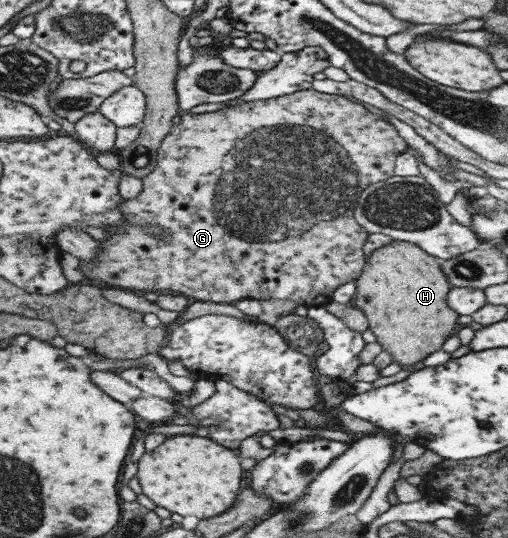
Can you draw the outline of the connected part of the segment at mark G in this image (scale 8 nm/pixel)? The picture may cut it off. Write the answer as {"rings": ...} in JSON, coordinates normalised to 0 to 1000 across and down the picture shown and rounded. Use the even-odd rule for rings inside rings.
{"rings":[[[600,167],[600,169],[583,169],[581,173],[569,177],[555,177],[553,180],[539,180],[531,184],[514,184],[500,186],[492,190],[476,190],[472,195],[459,195],[459,199],[439,199],[429,206],[417,206],[417,210],[372,210],[366,208],[354,221],[354,229],[350,232],[341,232],[335,240],[335,245],[327,247],[327,255],[319,258],[315,273],[311,273],[311,281],[307,284],[307,297],[303,314],[295,318],[295,322],[287,323],[283,331],[278,333],[278,355],[268,368],[260,370],[240,370],[236,375],[236,400],[240,400],[240,409],[236,409],[236,416],[217,418],[211,424],[211,442],[205,442],[195,448],[193,472],[189,472],[189,480],[177,483],[161,483],[161,507],[165,507],[167,526],[187,528],[201,535],[234,535],[242,539],[250,539],[264,545],[278,545],[283,541],[319,541],[319,537],[331,537],[331,541],[350,541],[350,545],[358,545],[362,550],[368,550],[372,556],[384,559],[394,558],[396,561],[411,559],[417,563],[461,563],[469,558],[478,556],[502,556],[502,558],[526,558],[526,556],[557,556],[571,558],[585,563],[585,567],[606,569],[630,569],[640,567],[646,559],[652,559],[654,541],[665,533],[671,526],[681,526],[685,522],[701,520],[713,498],[717,496],[720,476],[713,470],[713,457],[717,455],[717,448],[720,448],[720,441],[724,435],[709,416],[695,403],[695,379],[701,370],[709,364],[709,359],[724,349],[728,344],[736,340],[744,340],[748,336],[766,333],[774,329],[774,314],[780,292],[783,288],[795,284],[795,277],[799,277],[801,270],[795,264],[783,245],[776,242],[776,236],[768,232],[762,225],[756,225],[752,219],[742,217],[740,214],[732,214],[724,203],[717,203],[713,195],[707,191],[693,190],[675,178],[628,173],[620,167]],[[291,418],[307,418],[307,422],[315,422],[315,426],[323,426],[331,439],[291,439],[291,431],[283,431],[283,422],[291,422]]]}

